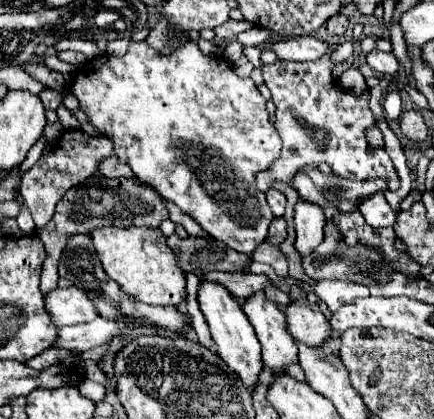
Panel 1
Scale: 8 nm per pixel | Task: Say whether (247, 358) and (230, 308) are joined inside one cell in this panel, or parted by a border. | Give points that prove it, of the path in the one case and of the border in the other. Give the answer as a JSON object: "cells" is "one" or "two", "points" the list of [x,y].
{"cells":"one","points":[[252,355]]}

